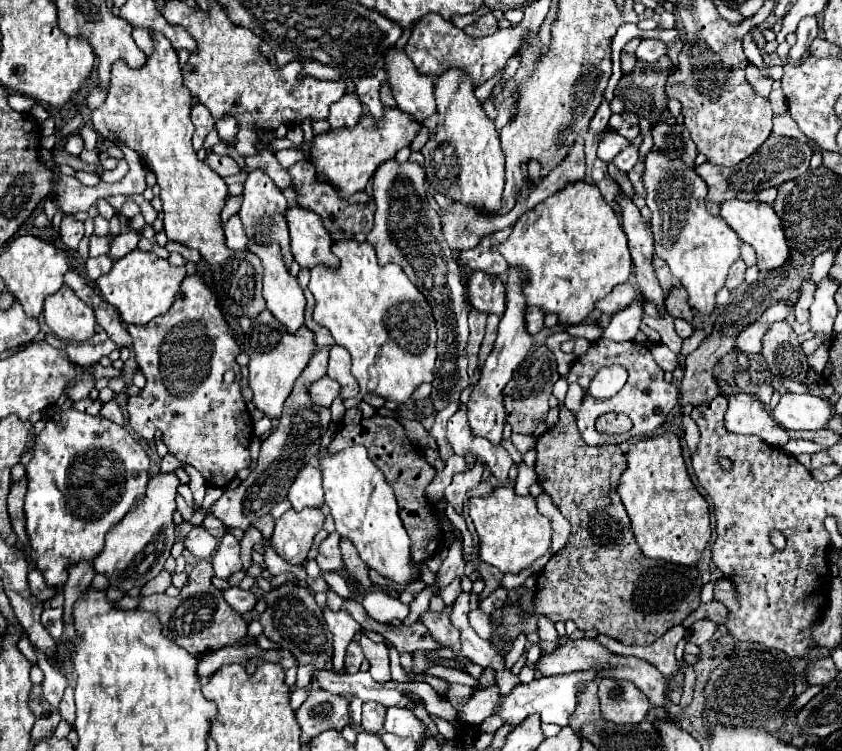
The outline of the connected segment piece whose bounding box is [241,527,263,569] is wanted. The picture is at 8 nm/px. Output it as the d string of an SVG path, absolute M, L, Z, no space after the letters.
M249 527L249 529L245 531L245 535L243 535L243 539L241 539L241 561L243 561L243 569L247 569L247 567L251 565L253 547L255 547L261 539L263 539L263 535L261 535L257 529Z

